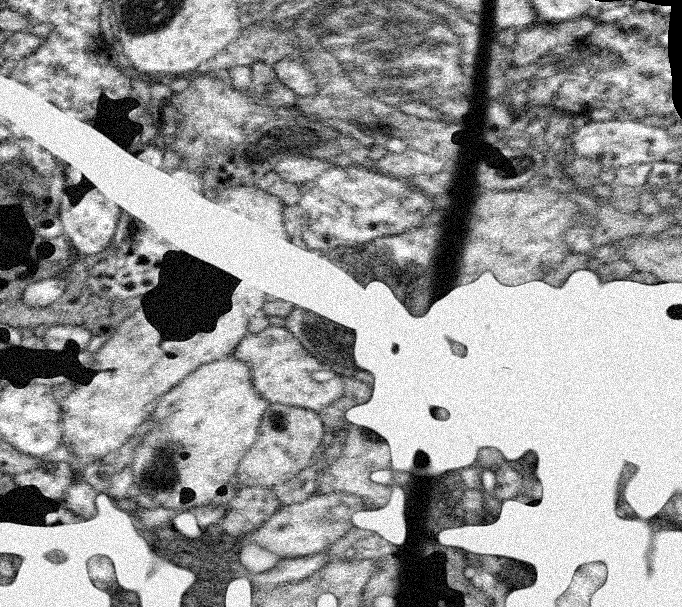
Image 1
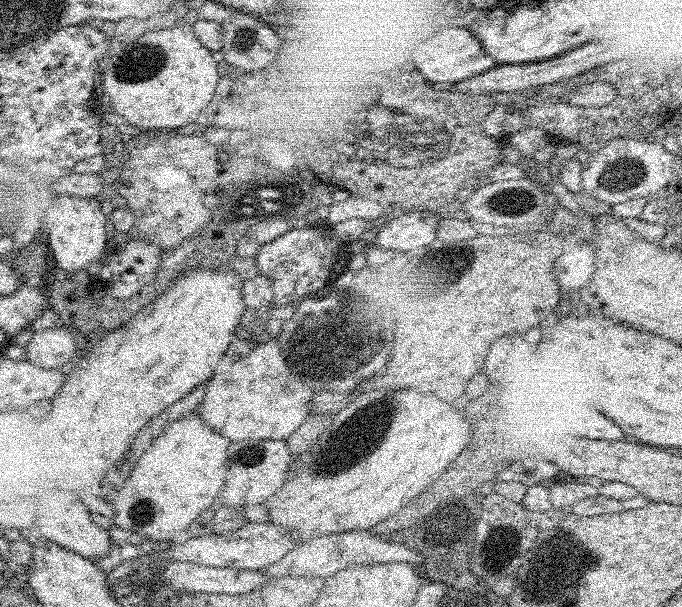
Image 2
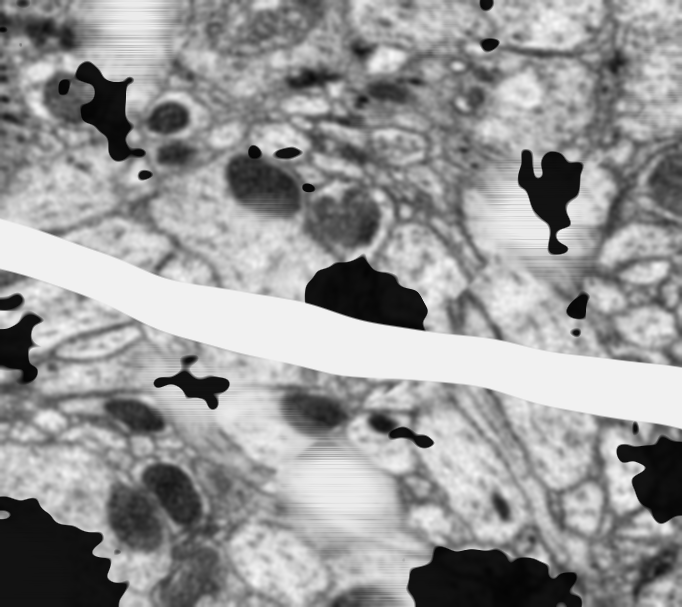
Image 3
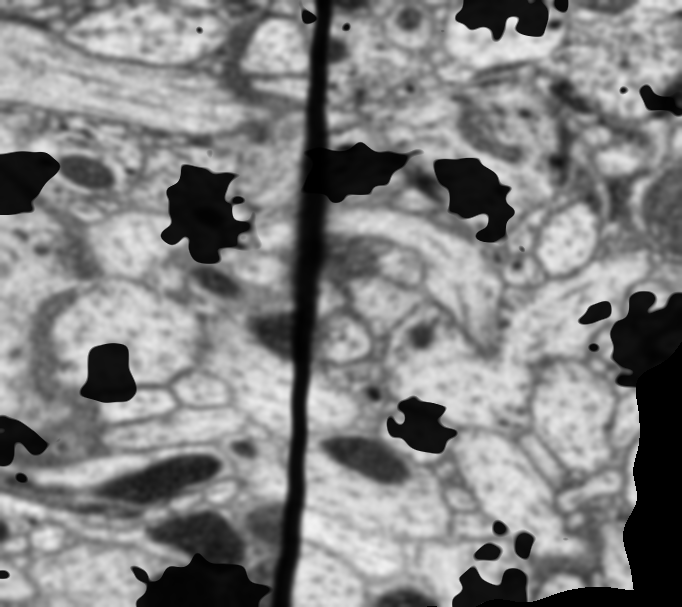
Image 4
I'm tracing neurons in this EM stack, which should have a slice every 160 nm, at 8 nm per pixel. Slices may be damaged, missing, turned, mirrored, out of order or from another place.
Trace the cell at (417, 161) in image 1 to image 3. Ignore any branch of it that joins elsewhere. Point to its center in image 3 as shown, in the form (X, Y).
(310, 107)

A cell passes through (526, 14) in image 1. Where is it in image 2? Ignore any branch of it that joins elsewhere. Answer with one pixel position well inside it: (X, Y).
(450, 57)

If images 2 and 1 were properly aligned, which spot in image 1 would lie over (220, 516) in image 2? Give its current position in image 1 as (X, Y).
(240, 497)

